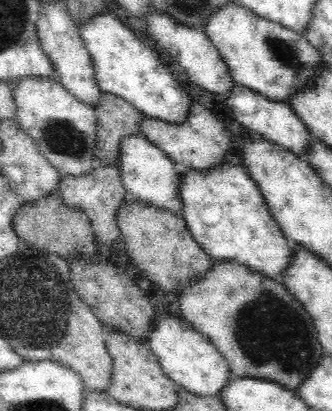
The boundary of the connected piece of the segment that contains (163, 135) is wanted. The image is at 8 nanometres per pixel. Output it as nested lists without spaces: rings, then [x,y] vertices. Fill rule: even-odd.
[[[191,98],[187,116],[179,123],[143,115],[138,120],[138,130],[171,159],[174,169],[179,173],[187,169],[206,169],[218,165],[223,159],[231,160],[233,158],[230,153],[231,134],[195,98]]]

